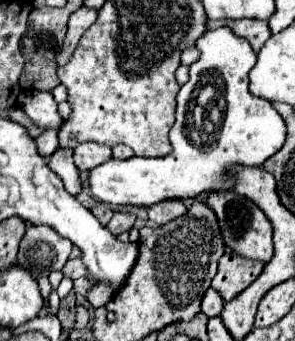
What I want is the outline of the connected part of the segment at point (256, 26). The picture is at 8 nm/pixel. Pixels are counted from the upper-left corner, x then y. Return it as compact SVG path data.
M210 20L206 22L208 30L214 30L221 26L228 26L237 34L249 40L251 48L259 52L259 48L265 44L265 40L271 36L269 26L265 20Z

